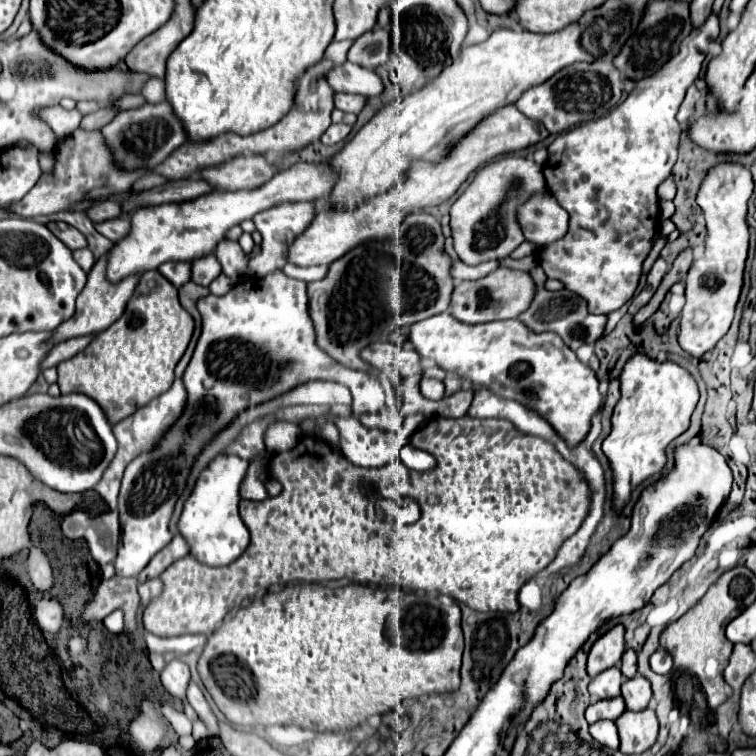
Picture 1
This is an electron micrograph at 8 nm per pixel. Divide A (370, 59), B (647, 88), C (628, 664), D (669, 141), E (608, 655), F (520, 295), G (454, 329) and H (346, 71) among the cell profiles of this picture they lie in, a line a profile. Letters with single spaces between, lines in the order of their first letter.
A
B D
C
E
F
G
H

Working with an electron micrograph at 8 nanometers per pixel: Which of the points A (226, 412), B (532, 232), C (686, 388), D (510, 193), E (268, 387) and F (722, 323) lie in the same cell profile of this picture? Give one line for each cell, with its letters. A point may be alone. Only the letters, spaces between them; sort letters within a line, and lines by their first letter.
A E
B
C
D
F

